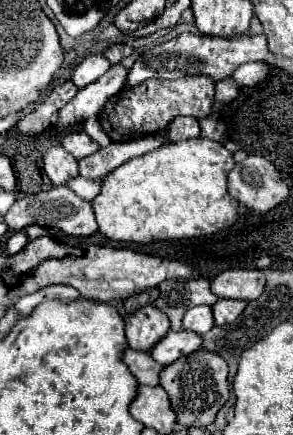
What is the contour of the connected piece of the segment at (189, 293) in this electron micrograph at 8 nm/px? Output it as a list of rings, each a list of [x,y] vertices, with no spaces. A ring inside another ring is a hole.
[[[194,277],[190,281],[174,279],[164,281],[160,287],[160,297],[154,303],[162,313],[168,315],[172,323],[172,331],[182,329],[182,315],[194,305],[214,305],[218,301],[210,293],[210,283],[204,277]]]

